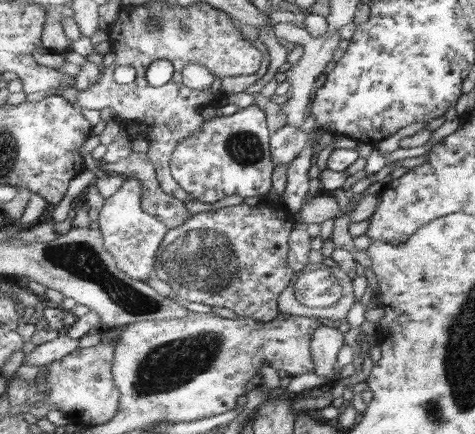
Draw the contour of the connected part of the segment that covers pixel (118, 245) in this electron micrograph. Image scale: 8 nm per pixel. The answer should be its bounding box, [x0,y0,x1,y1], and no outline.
[95,176,169,283]

